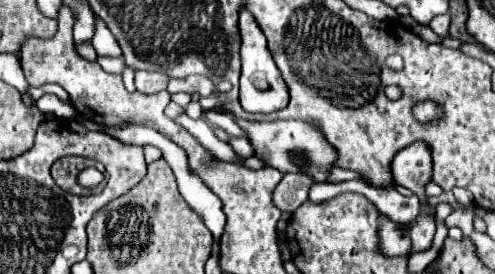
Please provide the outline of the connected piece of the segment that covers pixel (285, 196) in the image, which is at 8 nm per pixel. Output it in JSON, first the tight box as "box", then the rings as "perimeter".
{"box":[275,172,311,212],"perimeter":[[[287,172],[279,186],[275,188],[275,206],[283,212],[295,212],[305,200],[311,188],[311,176],[301,176],[299,172]]]}

